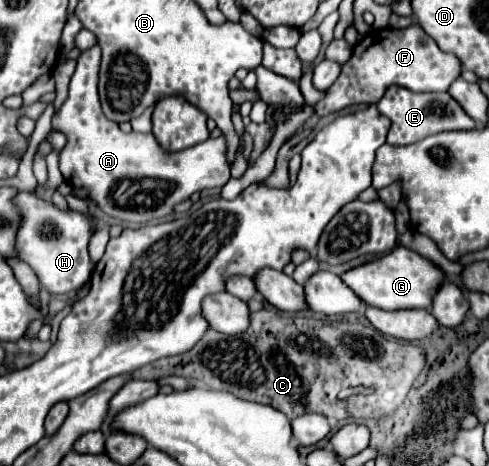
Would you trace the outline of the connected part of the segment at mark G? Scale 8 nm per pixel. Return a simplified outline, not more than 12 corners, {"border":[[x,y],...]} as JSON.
{"border":[[398,246],[342,280],[368,306],[428,310],[446,274]]}

